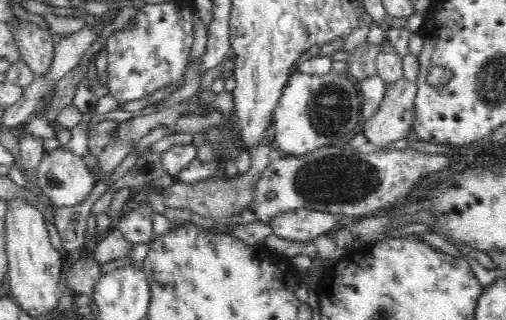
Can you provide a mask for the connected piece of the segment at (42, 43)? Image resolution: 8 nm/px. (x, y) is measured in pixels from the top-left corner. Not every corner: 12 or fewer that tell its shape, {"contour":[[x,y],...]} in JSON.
{"contour":[[25,23],[19,38],[23,62],[45,80],[54,61],[54,34]]}

